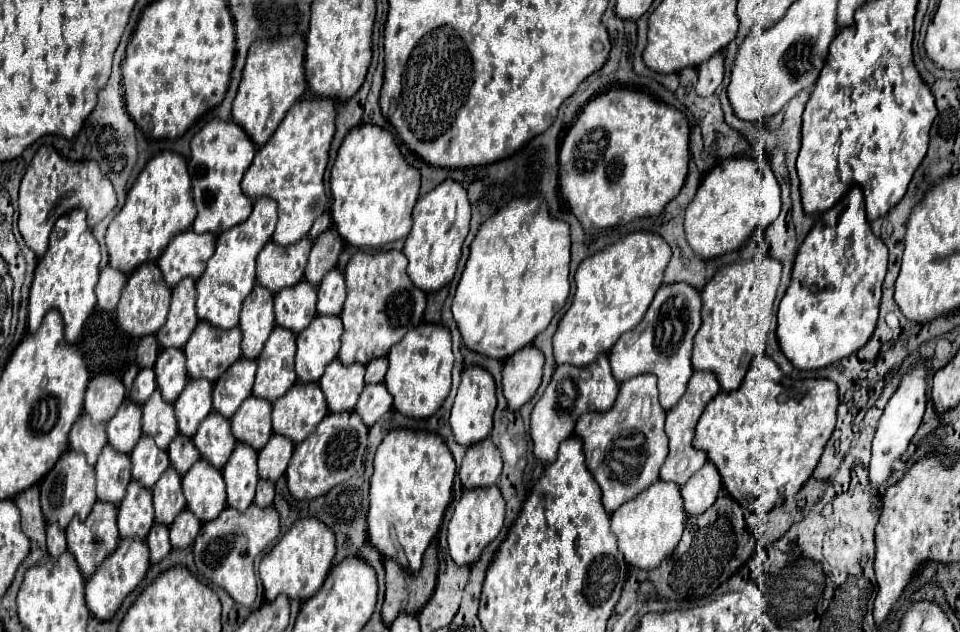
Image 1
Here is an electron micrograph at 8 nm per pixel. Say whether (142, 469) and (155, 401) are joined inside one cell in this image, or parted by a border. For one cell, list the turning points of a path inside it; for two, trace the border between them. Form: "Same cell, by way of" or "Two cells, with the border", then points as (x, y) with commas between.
Two cells, with the border (143, 434), (147, 434), (153, 437), (155, 443), (157, 444), (157, 447), (167, 450)

